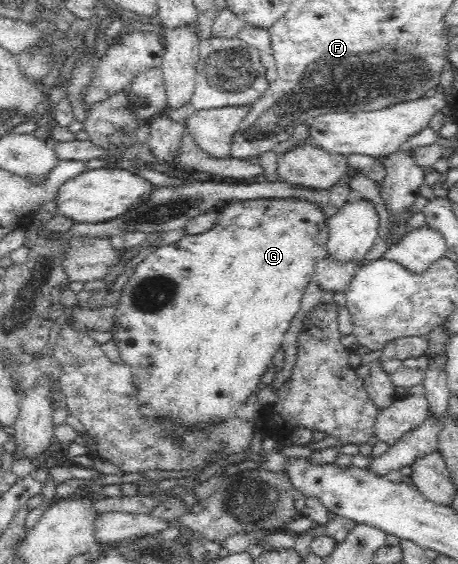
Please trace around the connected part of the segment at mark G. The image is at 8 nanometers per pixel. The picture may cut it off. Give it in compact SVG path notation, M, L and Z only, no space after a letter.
M249 199L235 200L219 212L218 221L201 234L185 235L172 244L159 246L142 260L134 269L134 274L124 285L123 293L118 299L116 324L112 331L113 340L119 347L120 357L131 369L138 385L137 395L143 407L149 407L161 419L173 419L177 427L195 425L203 430L205 426L215 424L218 420L235 417L235 411L251 391L259 387L261 376L265 375L271 359L281 347L283 335L287 333L291 321L299 311L301 298L307 285L315 280L315 266L327 257L327 240L329 237L327 220L322 208L306 199Z

